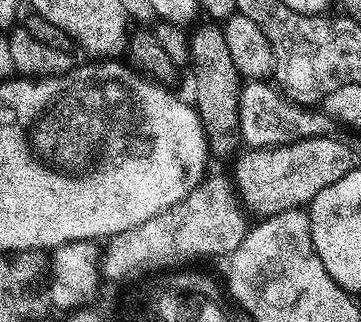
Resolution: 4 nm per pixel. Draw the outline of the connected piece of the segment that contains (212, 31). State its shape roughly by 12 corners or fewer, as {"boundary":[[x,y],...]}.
{"boundary":[[222,27],[189,36],[193,107],[212,157],[243,144],[241,77]]}

